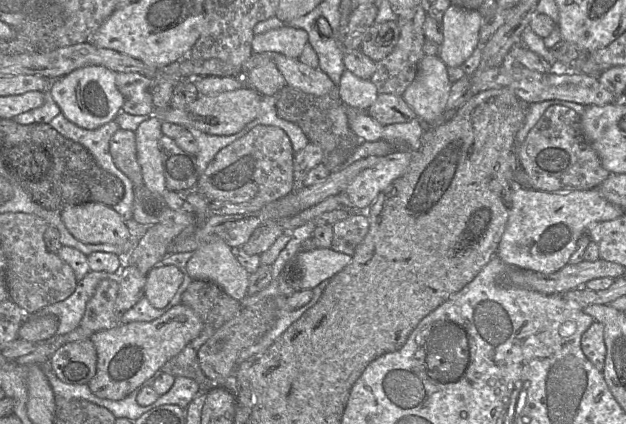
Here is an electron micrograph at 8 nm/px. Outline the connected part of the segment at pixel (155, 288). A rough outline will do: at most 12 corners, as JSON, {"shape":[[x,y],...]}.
{"shape":[[155,265],[144,297],[165,307],[183,281],[174,265]]}

